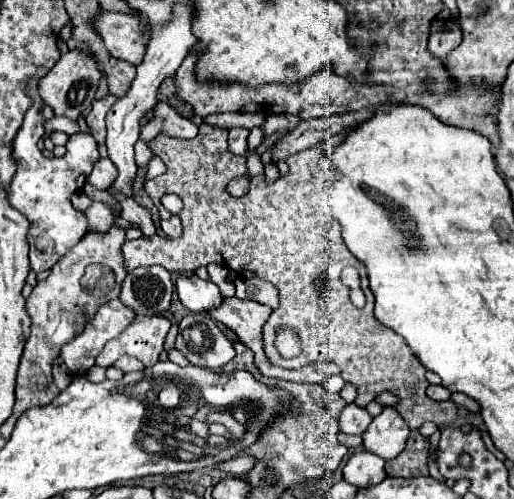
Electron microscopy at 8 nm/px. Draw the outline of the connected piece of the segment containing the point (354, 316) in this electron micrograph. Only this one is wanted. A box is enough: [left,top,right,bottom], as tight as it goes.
[143,125,457,477]

